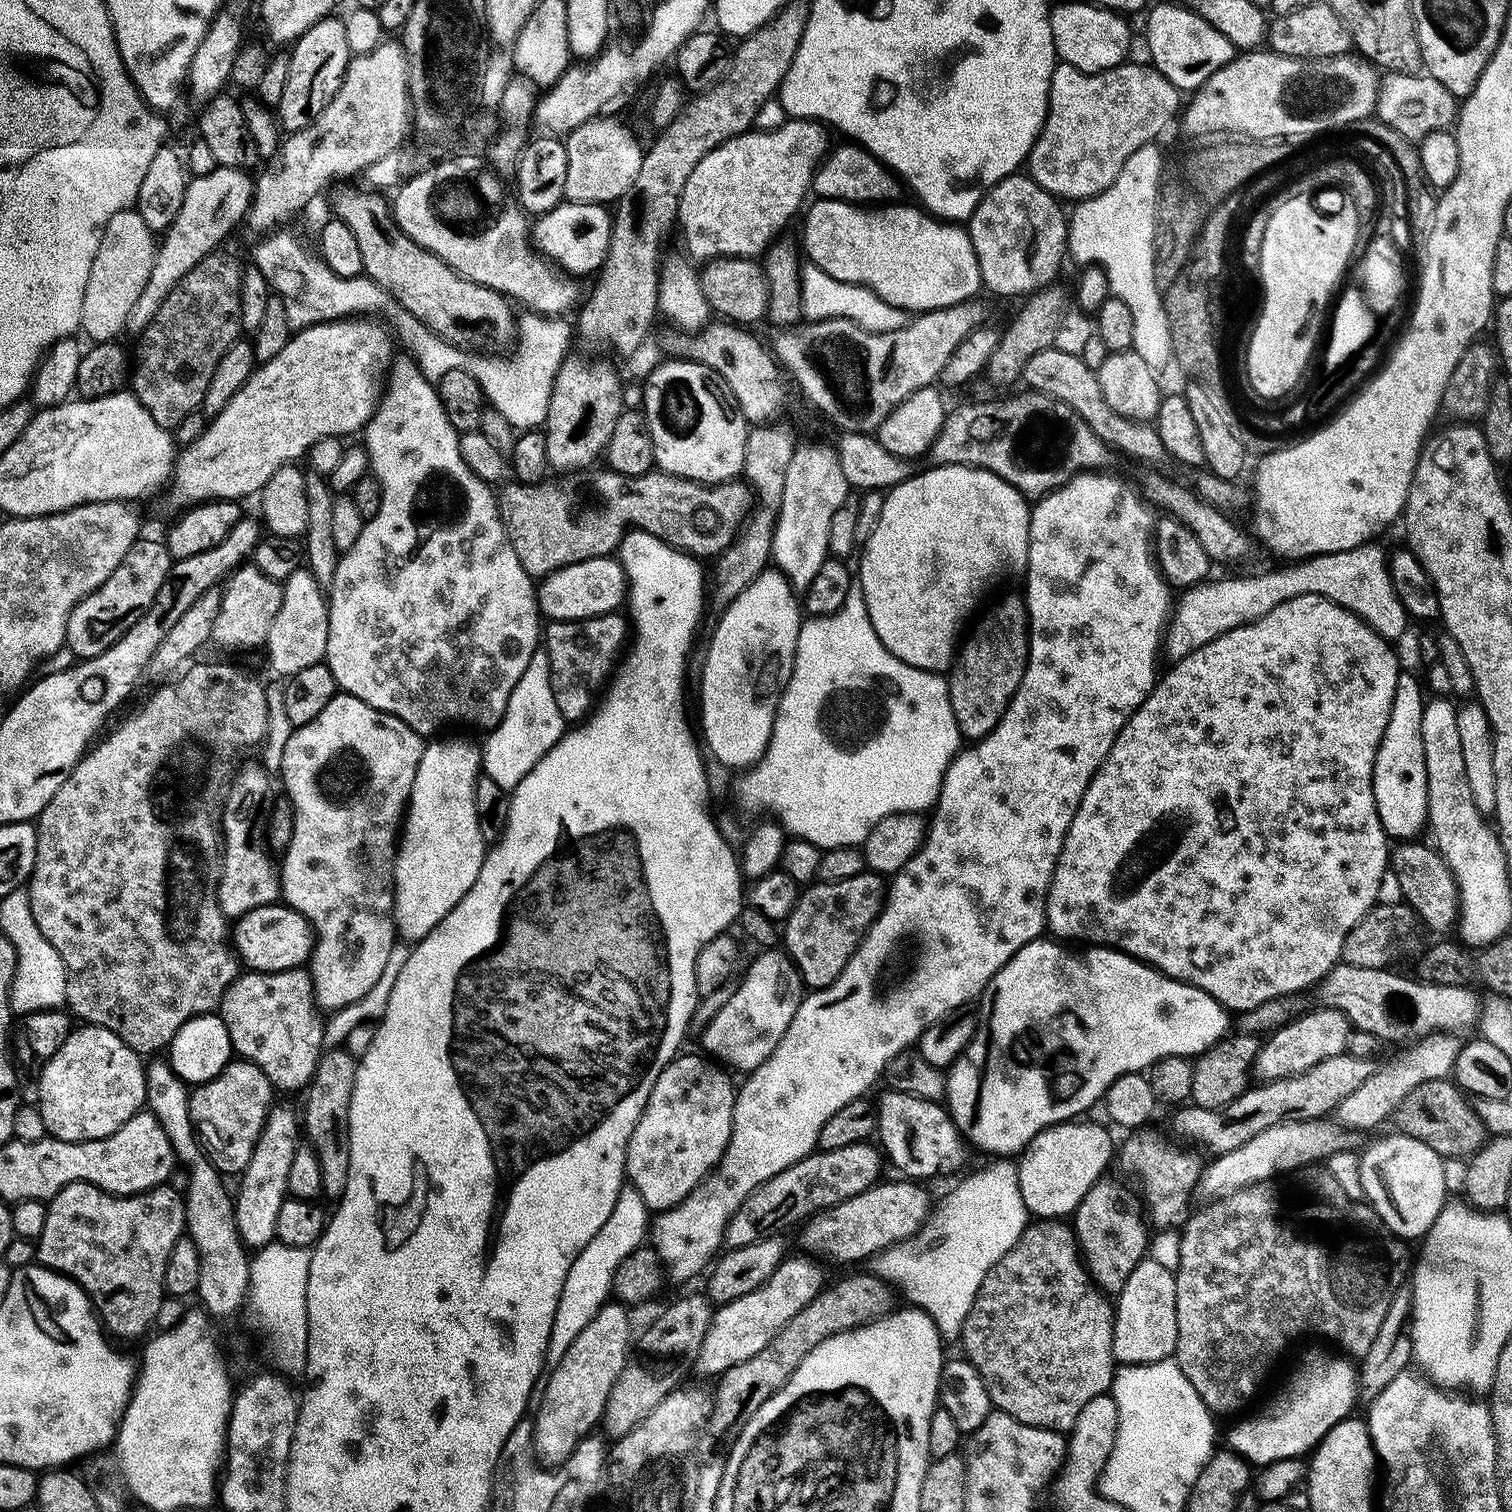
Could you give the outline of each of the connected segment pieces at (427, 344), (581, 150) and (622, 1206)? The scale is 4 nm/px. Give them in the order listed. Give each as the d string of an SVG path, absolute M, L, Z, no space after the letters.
M280 230L275 234L267 235L260 241L256 249L252 252L251 263L258 269L262 270L262 274L266 274L266 282L272 287L273 293L282 298L282 302L286 302L286 318L290 318L290 326L294 330L309 328L315 324L325 324L328 320L343 320L345 318L356 318L361 314L380 314L376 312L385 312L389 316L387 319L394 325L395 331L405 336L412 343L412 354L415 364L420 368L420 374L425 376L427 380L437 381L442 378L442 374L446 374L446 370L458 370L464 368L470 374L474 374L474 378L478 382L478 386L482 386L484 391L484 399L491 407L494 407L502 414L502 418L506 418L506 422L510 422L512 427L517 430L536 430L547 421L548 411L550 410L550 394L554 390L554 382L558 378L558 370L562 366L564 357L569 355L570 348L568 343L574 340L574 328L569 321L564 318L554 316L541 316L539 314L524 314L528 316L519 317L516 320L516 334L514 337L514 353L509 360L500 360L504 358L493 358L488 354L469 354L463 352L462 349L456 348L452 344L447 344L444 339L437 334L431 332L424 323L418 318L414 318L414 314L410 314L400 304L396 303L396 299L392 297L386 290L382 290L382 286L374 283L369 276L359 275L354 278L338 278L334 274L334 270L330 270L330 266L326 266L326 262L315 251L307 252L304 249L304 244L296 236L291 236L288 230Z
M615 115L596 116L593 120L582 122L572 132L567 133L564 140L566 146L566 190L564 200L573 204L602 204L619 201L634 186L634 181L638 178L638 173L642 167L642 158L645 149L640 148L634 133L630 132Z
M625 1183L618 1194L618 1202L614 1202L614 1210L610 1210L610 1218L606 1218L602 1230L582 1246L582 1250L574 1258L574 1266L570 1266L570 1274L566 1274L566 1282L562 1282L562 1294L558 1298L558 1310L554 1314L554 1322L548 1339L548 1355L546 1364L549 1369L556 1368L566 1350L574 1343L574 1338L586 1330L590 1318L598 1314L602 1305L609 1303L612 1291L612 1279L622 1266L622 1258L629 1256L636 1248L645 1243L650 1232L650 1213L646 1202L634 1186Z

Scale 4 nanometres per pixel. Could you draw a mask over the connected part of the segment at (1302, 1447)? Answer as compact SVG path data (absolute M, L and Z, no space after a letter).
M1328 1352L1306 1353L1300 1365L1293 1370L1288 1385L1281 1390L1280 1397L1273 1402L1268 1416L1237 1419L1237 1424L1228 1432L1227 1447L1254 1466L1311 1453L1335 1424L1349 1419L1351 1412L1348 1411L1358 1404L1357 1365L1343 1355L1335 1355Z

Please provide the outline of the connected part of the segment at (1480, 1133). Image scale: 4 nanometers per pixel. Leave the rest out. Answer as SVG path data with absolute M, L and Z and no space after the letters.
M1451 1079L1431 1080L1422 1082L1398 1102L1390 1117L1391 1123L1396 1123L1395 1131L1402 1136L1409 1136L1437 1152L1442 1158L1448 1156L1473 1156L1489 1139L1489 1132L1482 1119L1473 1108L1463 1088Z

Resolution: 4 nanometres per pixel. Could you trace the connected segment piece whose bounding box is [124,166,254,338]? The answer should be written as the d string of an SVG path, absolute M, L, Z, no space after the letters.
M217 166L210 174L192 176L185 186L185 198L182 199L182 208L178 216L174 218L163 233L159 241L156 257L154 258L154 270L150 270L150 282L146 282L146 290L142 290L138 302L134 302L130 310L130 318L126 318L124 332L139 337L140 333L150 326L150 318L158 312L158 306L166 302L166 294L202 262L211 252L217 251L220 244L238 224L245 223L248 208L252 205L252 191L254 180L249 173L233 168L221 168Z

